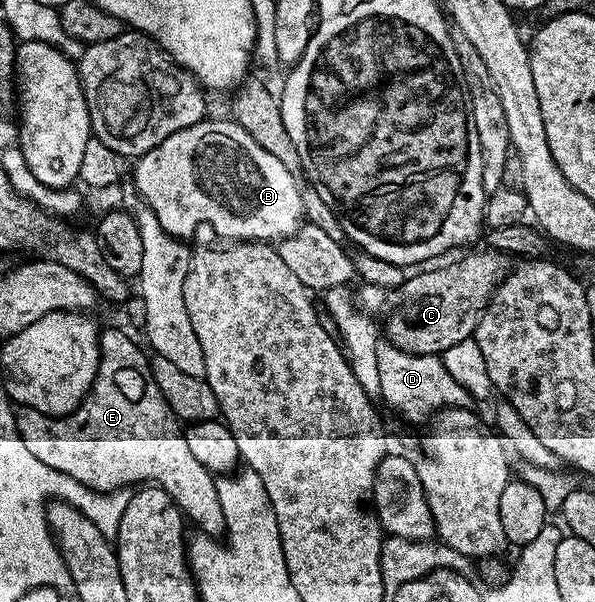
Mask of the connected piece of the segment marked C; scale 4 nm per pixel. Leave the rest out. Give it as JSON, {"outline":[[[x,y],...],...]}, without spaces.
{"outline":[[[486,252],[471,253],[460,261],[451,261],[448,265],[441,266],[440,269],[427,267],[422,271],[412,272],[415,274],[399,289],[399,306],[386,314],[386,341],[413,355],[442,355],[461,340],[474,338],[477,323],[487,310],[495,288],[509,272],[508,254]]]}

